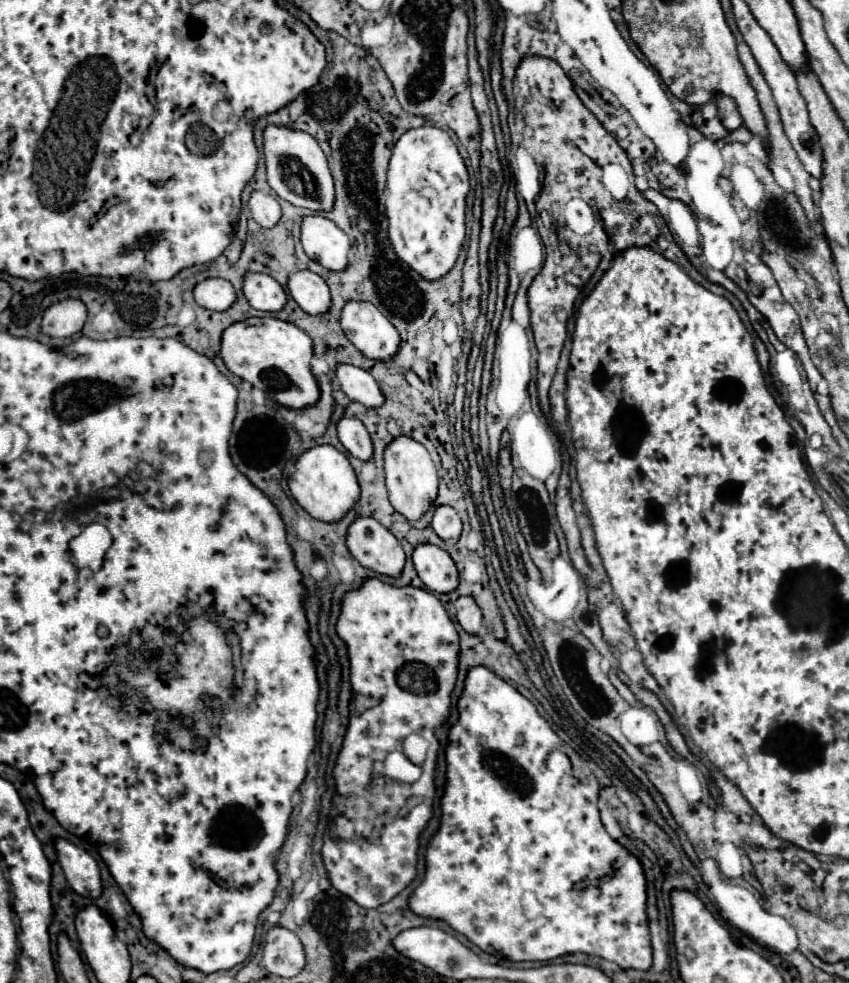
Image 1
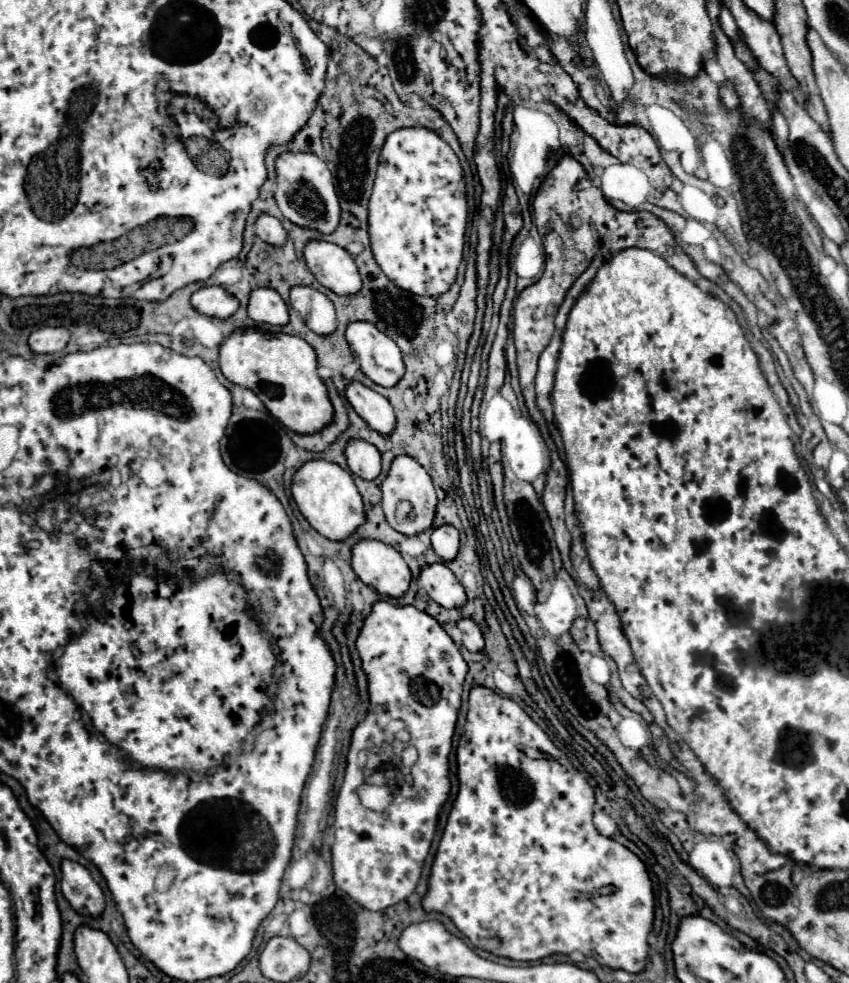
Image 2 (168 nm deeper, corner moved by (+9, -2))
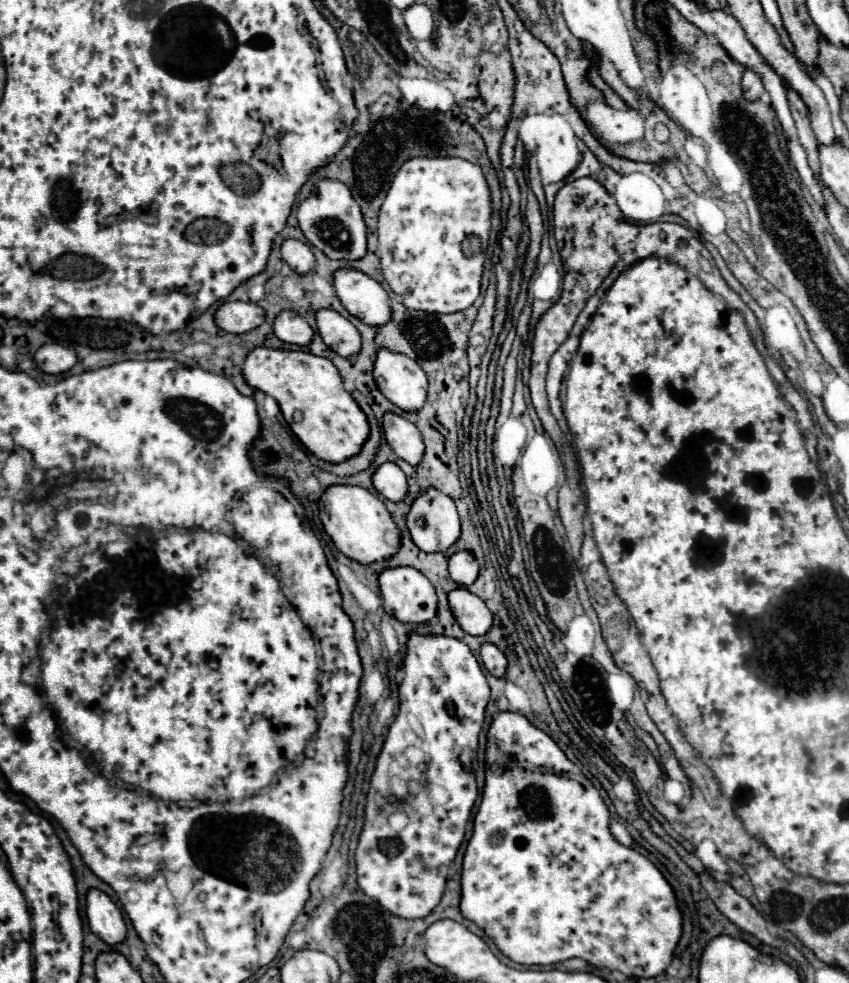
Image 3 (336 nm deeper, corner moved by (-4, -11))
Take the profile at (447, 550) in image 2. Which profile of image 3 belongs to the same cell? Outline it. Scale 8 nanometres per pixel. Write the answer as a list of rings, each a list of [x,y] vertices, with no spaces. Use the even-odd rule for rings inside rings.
[[[457,552],[449,560],[449,576],[459,586],[471,586],[479,576],[479,562],[471,552]]]

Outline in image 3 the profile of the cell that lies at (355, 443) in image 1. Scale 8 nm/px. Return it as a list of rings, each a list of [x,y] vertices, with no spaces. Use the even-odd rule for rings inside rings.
[[[387,462],[377,468],[377,472],[373,474],[373,486],[383,498],[391,502],[401,502],[407,496],[409,488],[403,470],[393,462]]]

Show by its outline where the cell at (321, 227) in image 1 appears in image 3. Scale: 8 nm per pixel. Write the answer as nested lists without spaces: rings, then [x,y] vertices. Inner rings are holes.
[[[357,270],[335,272],[335,292],[341,304],[351,316],[357,316],[363,324],[381,326],[389,322],[391,308],[385,288]]]

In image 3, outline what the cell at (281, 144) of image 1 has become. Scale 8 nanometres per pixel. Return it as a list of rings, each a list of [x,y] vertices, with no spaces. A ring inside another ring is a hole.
[[[337,180],[317,182],[317,198],[307,198],[297,210],[299,226],[307,240],[333,260],[359,260],[367,252],[367,228],[359,204],[353,200],[349,188]]]

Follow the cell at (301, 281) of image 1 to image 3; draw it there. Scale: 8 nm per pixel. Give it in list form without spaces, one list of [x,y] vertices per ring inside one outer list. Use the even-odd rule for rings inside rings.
[[[319,310],[317,312],[317,330],[323,342],[337,352],[341,358],[353,358],[361,352],[361,336],[357,328],[343,318],[339,312],[333,310]]]

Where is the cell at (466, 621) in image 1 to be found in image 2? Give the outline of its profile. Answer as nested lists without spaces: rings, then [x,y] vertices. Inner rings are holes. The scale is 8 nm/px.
[[[458,619],[456,627],[462,631],[462,645],[468,651],[480,651],[484,647],[484,639],[482,639],[482,631],[476,627],[476,623],[472,623],[472,619]]]

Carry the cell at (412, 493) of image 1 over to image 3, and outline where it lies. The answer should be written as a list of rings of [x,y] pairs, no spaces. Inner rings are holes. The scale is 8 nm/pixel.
[[[435,488],[415,498],[407,516],[407,528],[423,552],[445,552],[461,536],[459,514],[453,500]]]

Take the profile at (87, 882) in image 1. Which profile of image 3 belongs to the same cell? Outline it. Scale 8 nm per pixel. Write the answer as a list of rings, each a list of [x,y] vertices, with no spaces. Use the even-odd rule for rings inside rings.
[[[89,890],[87,894],[87,918],[91,930],[107,944],[121,944],[127,936],[127,926],[123,922],[121,910],[111,902],[111,898],[99,890]]]

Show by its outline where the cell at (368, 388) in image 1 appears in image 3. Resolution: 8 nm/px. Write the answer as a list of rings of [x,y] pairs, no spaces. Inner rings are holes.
[[[385,414],[383,428],[385,428],[385,438],[389,446],[401,460],[413,466],[417,466],[423,460],[425,444],[415,424],[411,424],[409,420],[397,414]]]

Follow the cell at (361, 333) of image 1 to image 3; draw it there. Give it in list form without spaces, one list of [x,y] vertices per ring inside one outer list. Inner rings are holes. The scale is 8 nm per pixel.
[[[381,350],[375,360],[375,382],[383,396],[403,412],[417,412],[427,400],[425,372],[403,354]]]

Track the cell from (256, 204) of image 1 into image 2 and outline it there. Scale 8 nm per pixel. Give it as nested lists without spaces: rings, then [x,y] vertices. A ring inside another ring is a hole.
[[[262,213],[262,215],[256,219],[254,227],[256,227],[256,235],[258,235],[262,241],[270,243],[270,245],[282,245],[284,239],[286,239],[286,231],[284,231],[284,227],[280,225],[280,221],[278,221],[276,217],[268,215],[268,213]]]

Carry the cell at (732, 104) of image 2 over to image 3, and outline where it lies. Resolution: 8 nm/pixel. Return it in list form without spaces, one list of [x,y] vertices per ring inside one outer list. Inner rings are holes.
[[[747,68],[743,74],[743,92],[745,92],[747,100],[757,100],[765,94],[761,76],[757,76],[757,72],[753,72],[751,68]]]

